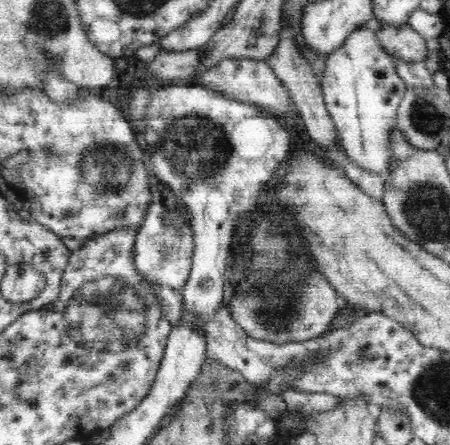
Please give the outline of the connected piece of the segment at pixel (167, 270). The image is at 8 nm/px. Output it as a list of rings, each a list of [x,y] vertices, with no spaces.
[[[153,204],[136,234],[133,261],[137,273],[161,287],[181,291],[191,274],[193,251],[192,228],[185,226],[177,214],[163,212],[163,204]]]

